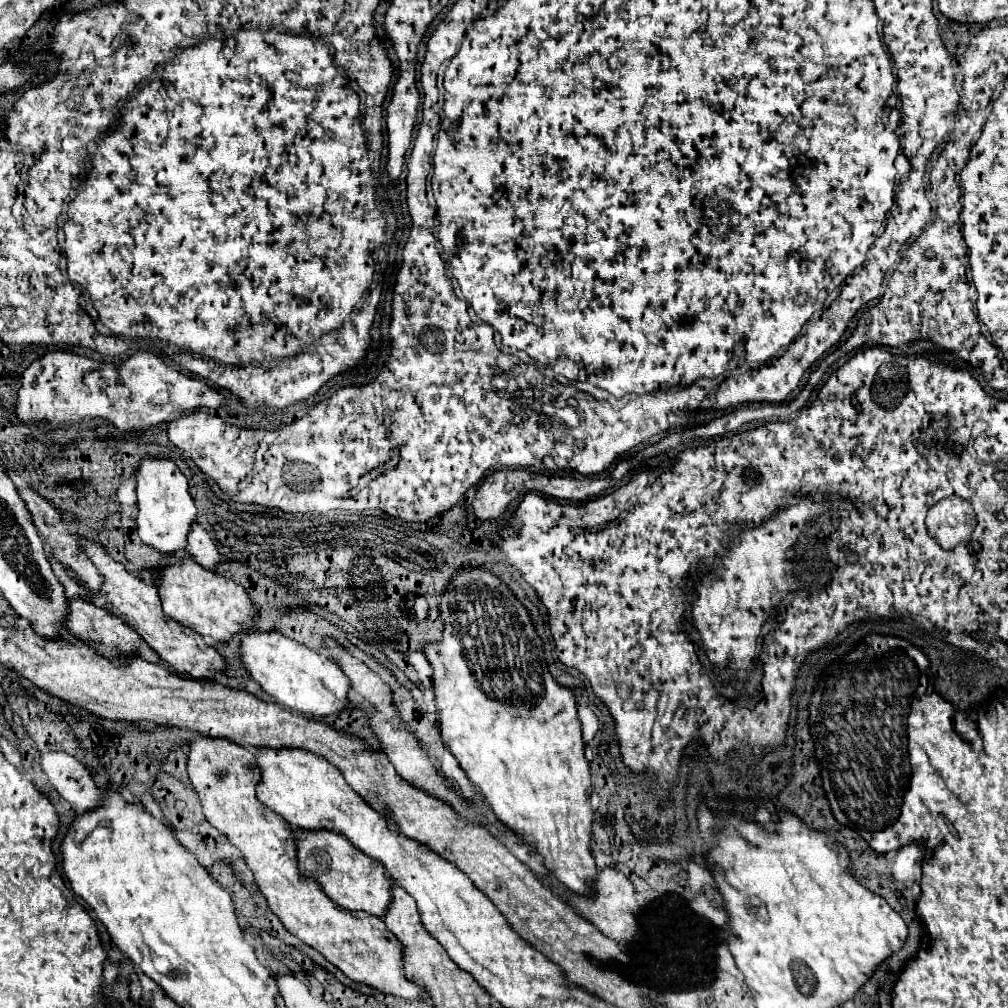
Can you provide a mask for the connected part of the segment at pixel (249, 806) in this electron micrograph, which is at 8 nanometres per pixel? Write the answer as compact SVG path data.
M197 736L187 744L189 780L201 798L207 822L241 850L269 908L279 916L283 926L323 954L349 980L367 984L389 996L427 1000L427 990L405 976L403 944L401 940L395 940L393 932L387 932L381 918L361 910L347 910L325 896L315 880L301 878L291 826L279 814L267 814L269 810L255 796L255 780L259 780L259 772L253 764L253 752L225 738L211 736Z

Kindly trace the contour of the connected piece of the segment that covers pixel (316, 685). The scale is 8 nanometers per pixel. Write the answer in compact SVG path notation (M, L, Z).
M247 630L239 642L237 654L249 676L257 680L275 702L289 710L311 716L327 716L343 708L351 708L347 702L349 680L339 666L327 656L321 656L319 652L283 636L277 630Z

